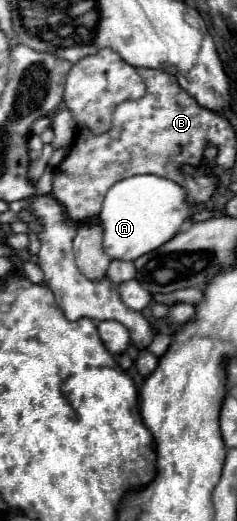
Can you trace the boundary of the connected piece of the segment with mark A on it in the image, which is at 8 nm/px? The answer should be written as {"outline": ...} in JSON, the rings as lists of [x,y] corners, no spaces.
{"outline":[[[134,175],[134,177],[122,179],[114,187],[110,187],[110,191],[106,193],[104,203],[102,203],[102,211],[98,217],[98,221],[102,223],[102,229],[104,229],[104,251],[112,259],[134,261],[136,257],[142,257],[144,253],[150,253],[150,251],[158,249],[160,245],[164,245],[166,241],[170,241],[180,231],[180,227],[186,221],[190,221],[194,213],[198,213],[202,209],[204,209],[204,203],[186,201],[186,189],[182,189],[178,183],[174,183],[166,177]]]}

